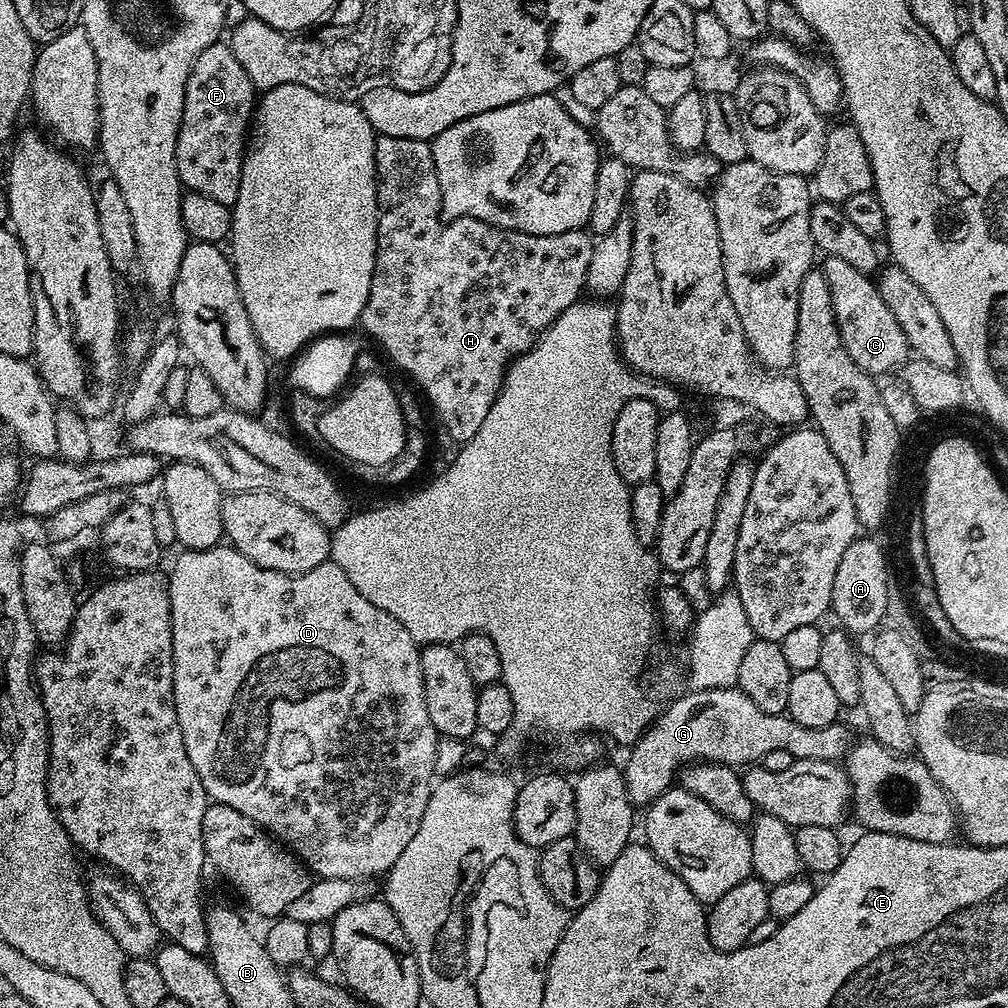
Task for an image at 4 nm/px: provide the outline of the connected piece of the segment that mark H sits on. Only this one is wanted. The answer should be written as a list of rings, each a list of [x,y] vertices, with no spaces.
[[[393,136],[376,137],[376,207],[378,215],[376,217],[376,265],[374,266],[374,274],[370,282],[370,298],[366,298],[366,306],[360,315],[359,327],[365,328],[382,347],[388,351],[388,356],[401,368],[404,372],[409,372],[416,379],[416,384],[422,391],[428,395],[428,400],[432,405],[431,411],[435,412],[487,412],[490,414],[490,406],[494,406],[496,395],[499,394],[500,388],[504,384],[504,373],[508,370],[508,365],[512,361],[520,357],[524,352],[529,352],[536,347],[537,340],[544,335],[544,331],[549,328],[566,311],[571,304],[577,303],[581,299],[582,293],[585,291],[584,279],[586,278],[586,269],[590,267],[590,254],[592,253],[593,237],[584,230],[570,230],[566,233],[550,234],[548,237],[535,237],[534,234],[526,234],[514,231],[514,229],[499,228],[498,226],[487,224],[479,221],[478,218],[458,217],[455,220],[445,221],[440,214],[440,194],[438,184],[438,174],[435,173],[435,162],[431,156],[431,143],[427,140],[415,140],[414,138],[394,138]]]

